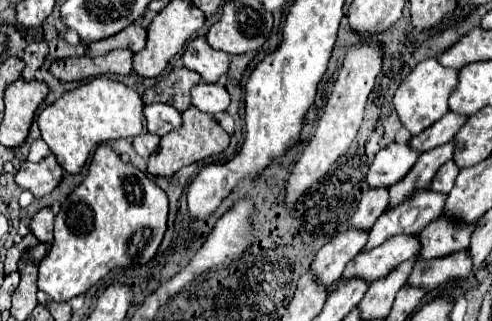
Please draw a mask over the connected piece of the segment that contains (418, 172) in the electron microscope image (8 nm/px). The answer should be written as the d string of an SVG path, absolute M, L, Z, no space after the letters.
M450 141L450 143L440 145L438 149L424 151L418 157L418 161L414 163L412 171L408 171L408 175L404 175L396 185L392 185L392 189L390 189L390 205L398 205L400 201L408 199L416 189L430 187L430 181L432 181L434 173L438 171L438 167L452 159L454 145L456 145L456 141Z

